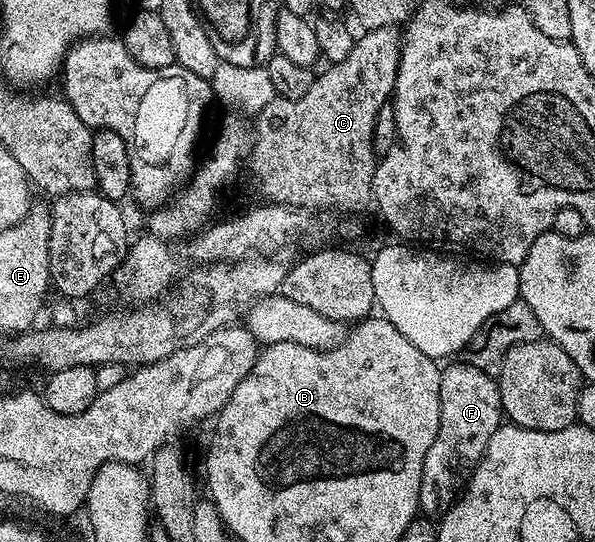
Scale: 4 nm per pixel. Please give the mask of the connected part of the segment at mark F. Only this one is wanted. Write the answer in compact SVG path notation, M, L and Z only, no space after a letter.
M458 361L450 367L441 367L439 377L439 433L427 449L423 473L419 481L420 514L440 517L456 504L466 490L477 464L485 455L487 445L496 431L503 426L501 388L492 375L475 369L470 363Z

